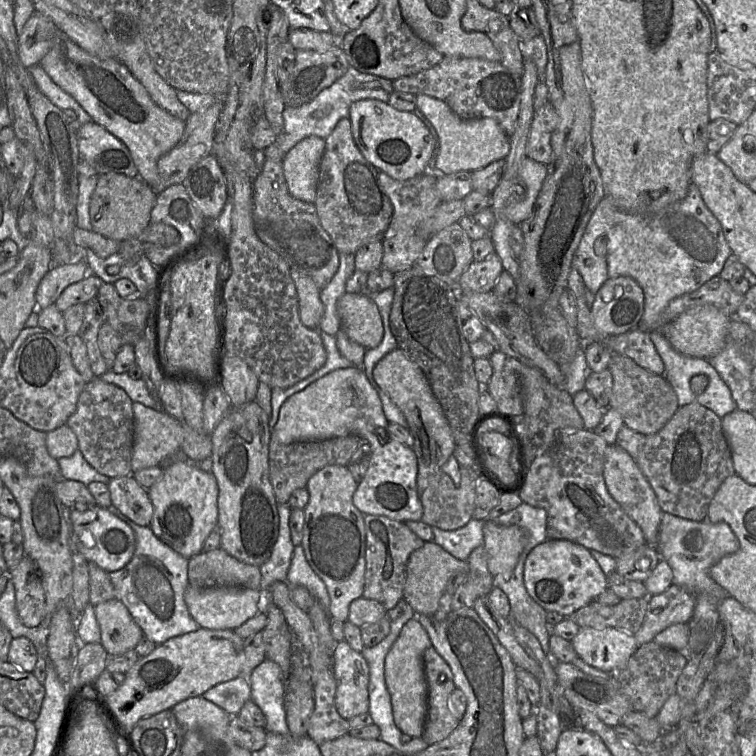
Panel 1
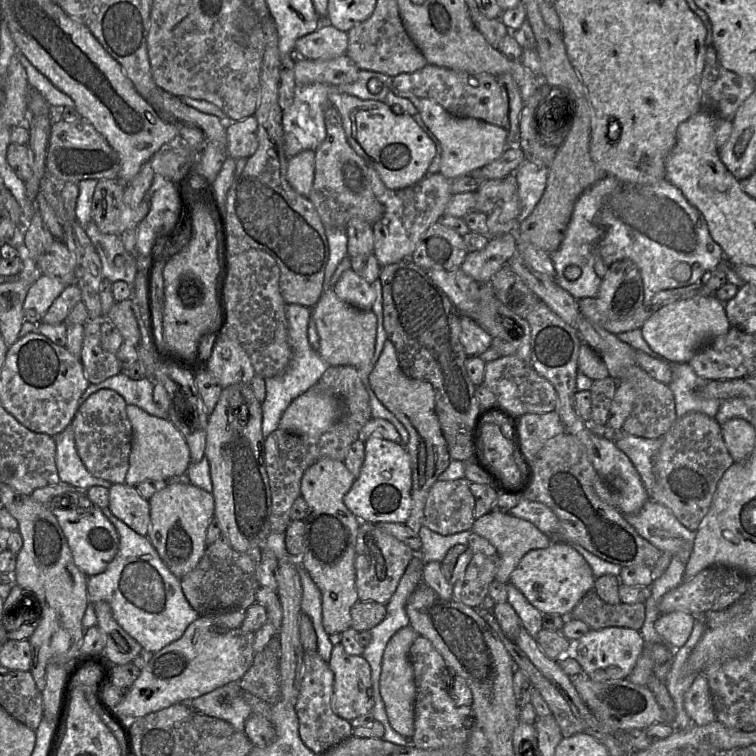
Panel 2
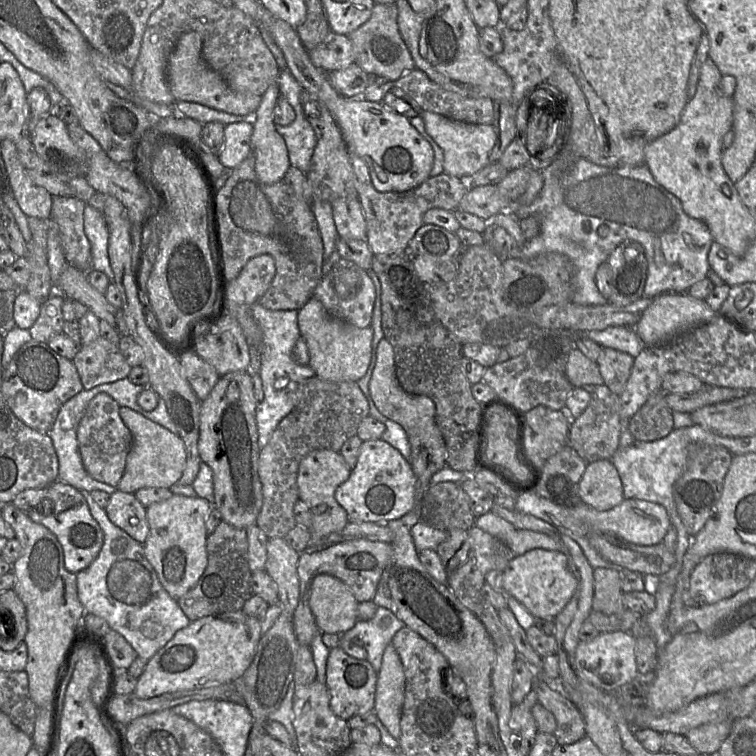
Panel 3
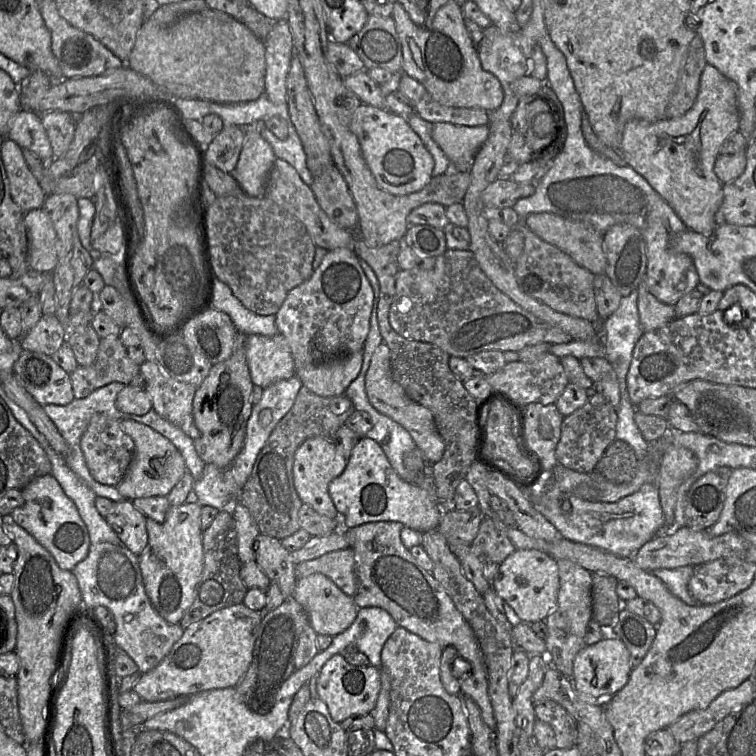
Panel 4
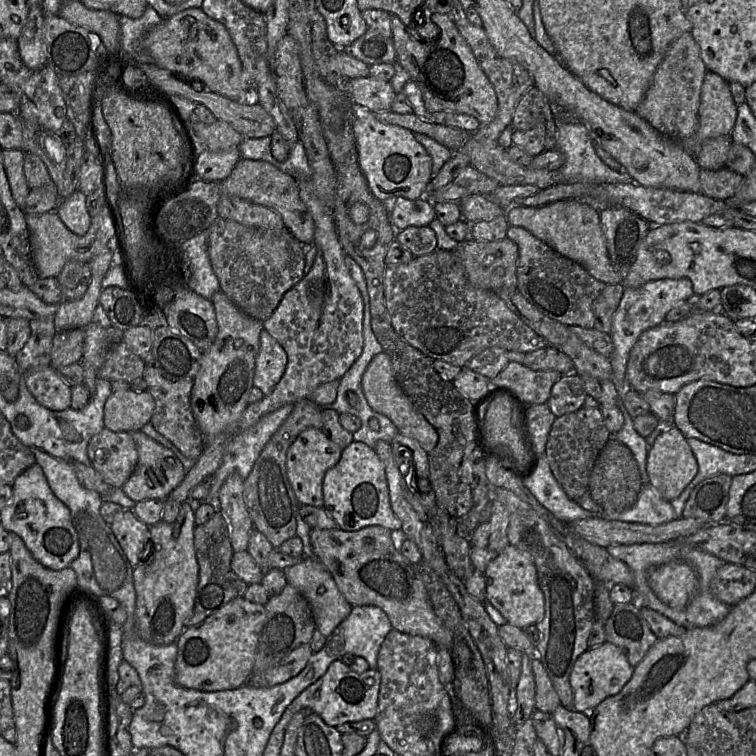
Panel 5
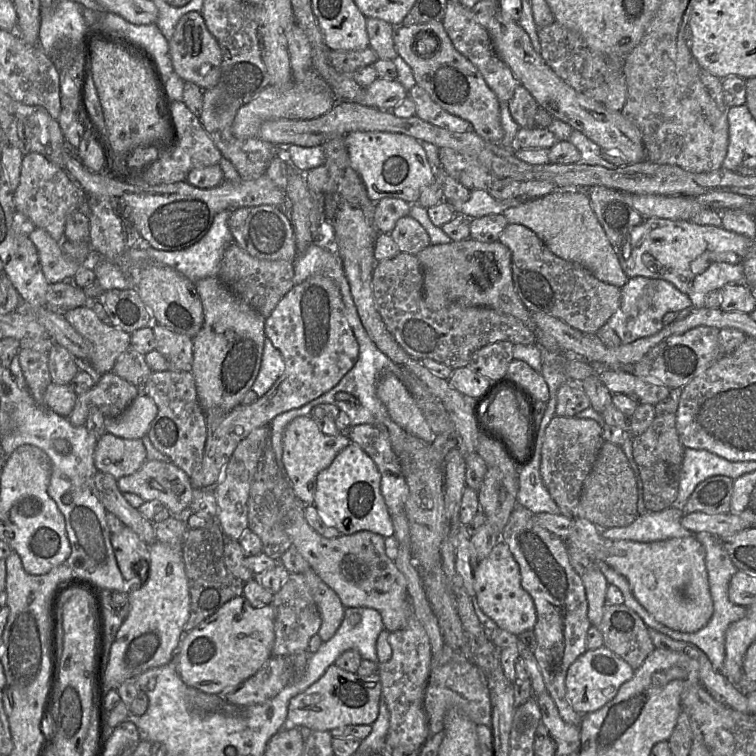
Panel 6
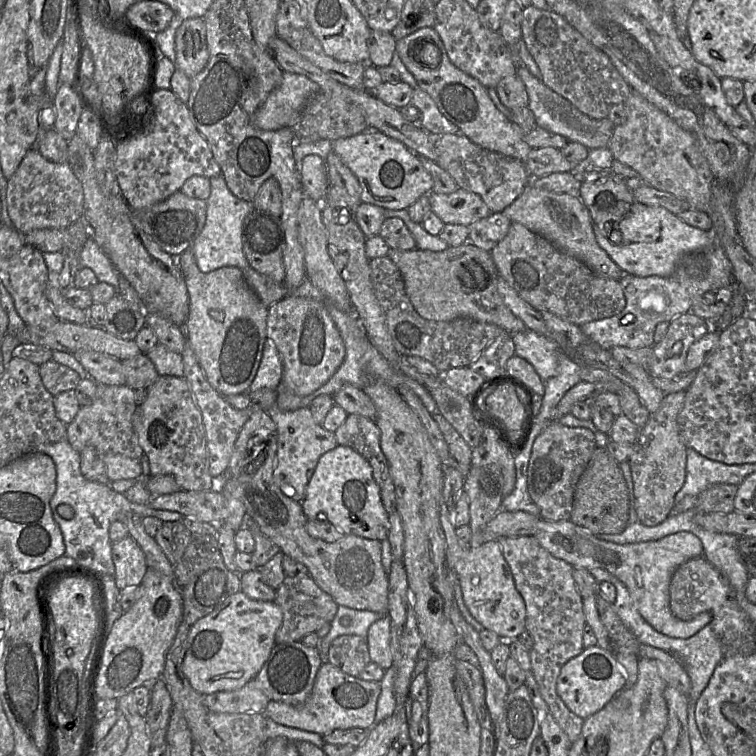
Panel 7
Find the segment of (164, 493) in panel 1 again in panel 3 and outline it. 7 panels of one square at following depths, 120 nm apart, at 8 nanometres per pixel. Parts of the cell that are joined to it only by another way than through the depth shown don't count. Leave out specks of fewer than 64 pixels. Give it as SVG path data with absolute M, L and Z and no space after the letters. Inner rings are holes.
M173 494L146 509L149 534L143 544L145 556L163 588L176 600L197 583L207 566L205 521L212 507L213 504L204 498Z

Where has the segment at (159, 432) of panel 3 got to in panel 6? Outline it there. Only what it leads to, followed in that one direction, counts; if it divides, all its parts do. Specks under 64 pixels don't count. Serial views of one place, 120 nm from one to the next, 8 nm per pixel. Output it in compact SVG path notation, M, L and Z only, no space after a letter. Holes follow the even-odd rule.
M146 460L135 473L119 478L117 485L122 493L137 494L145 501L160 501L171 512L171 515L179 516L184 521L194 498L194 488L189 476L170 461Z

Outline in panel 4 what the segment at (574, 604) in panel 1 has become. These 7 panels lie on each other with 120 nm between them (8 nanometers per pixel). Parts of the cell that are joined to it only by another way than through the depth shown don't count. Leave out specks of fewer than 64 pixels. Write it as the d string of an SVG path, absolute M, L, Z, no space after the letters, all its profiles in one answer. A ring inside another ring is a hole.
M516 549L499 564L491 588L515 611L523 623L545 621L557 605L559 591L557 560L537 549Z

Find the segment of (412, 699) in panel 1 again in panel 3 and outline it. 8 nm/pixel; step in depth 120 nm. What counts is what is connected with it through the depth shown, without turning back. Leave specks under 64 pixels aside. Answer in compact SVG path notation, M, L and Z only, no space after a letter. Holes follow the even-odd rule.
M386 646L378 672L374 713L397 740L401 734L400 720L405 696L405 674L394 646Z

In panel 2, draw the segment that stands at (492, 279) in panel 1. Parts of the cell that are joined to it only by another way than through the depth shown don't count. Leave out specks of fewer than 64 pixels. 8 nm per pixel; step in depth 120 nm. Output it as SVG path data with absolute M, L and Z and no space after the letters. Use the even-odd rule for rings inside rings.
M515 233L490 237L483 249L466 254L461 269L478 282L489 282L498 270L509 262L516 251Z

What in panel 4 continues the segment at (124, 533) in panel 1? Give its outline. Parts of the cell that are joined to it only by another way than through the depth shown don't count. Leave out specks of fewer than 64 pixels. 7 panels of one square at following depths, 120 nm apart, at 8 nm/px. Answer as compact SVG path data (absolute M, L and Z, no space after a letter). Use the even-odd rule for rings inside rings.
M52 474L33 479L21 493L24 503L11 512L10 518L45 547L61 569L72 571L87 556L90 546L88 530L76 505Z

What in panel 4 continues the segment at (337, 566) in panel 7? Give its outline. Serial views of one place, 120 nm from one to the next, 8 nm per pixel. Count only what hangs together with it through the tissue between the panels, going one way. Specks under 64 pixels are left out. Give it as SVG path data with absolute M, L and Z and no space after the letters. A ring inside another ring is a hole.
M380 521L345 529L350 542L350 548L354 552L355 573L357 579L357 591L352 599L359 608L382 608L391 615L398 627L402 627L422 639L437 644L442 648L452 646L458 652L458 657L460 657L461 653L462 658L469 664L469 668L463 671L461 667L458 667L457 675L460 677L460 695L470 697L477 704L485 724L492 730L496 731L496 720L488 696L487 670L478 640L470 625L456 609L454 603L443 587L430 572L426 571L417 563L410 551L403 545L400 539L400 533L403 528L404 525L400 522Z

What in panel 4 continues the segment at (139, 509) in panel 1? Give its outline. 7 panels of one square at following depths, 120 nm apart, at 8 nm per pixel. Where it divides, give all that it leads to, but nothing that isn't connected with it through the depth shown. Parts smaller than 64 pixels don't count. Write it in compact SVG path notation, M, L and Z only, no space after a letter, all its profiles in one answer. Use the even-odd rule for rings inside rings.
M131 500L116 502L105 520L131 552L137 556L142 553L148 543L147 517Z

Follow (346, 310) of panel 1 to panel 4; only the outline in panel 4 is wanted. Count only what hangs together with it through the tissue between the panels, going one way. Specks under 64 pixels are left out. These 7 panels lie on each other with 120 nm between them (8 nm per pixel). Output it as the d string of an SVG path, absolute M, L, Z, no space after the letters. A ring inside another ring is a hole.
M363 350L311 363L298 369L296 375L304 387L322 397L344 394L350 383L357 378L363 363Z

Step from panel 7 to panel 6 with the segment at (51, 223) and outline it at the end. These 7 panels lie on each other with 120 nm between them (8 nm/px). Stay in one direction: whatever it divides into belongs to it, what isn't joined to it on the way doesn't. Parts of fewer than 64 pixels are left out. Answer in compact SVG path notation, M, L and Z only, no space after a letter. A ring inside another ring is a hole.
M32 152L23 156L20 170L20 180L17 189L13 192L16 211L26 215L37 228L44 229L56 241L64 238L67 217L75 210L83 209L87 201L87 194L72 181L64 169L48 161L43 155Z

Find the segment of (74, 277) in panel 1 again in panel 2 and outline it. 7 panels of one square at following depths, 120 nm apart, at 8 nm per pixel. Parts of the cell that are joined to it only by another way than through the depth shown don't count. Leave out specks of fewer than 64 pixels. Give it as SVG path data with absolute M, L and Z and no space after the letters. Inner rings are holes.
M42 274L30 287L23 304L25 321L41 322L54 300L67 285L60 279Z

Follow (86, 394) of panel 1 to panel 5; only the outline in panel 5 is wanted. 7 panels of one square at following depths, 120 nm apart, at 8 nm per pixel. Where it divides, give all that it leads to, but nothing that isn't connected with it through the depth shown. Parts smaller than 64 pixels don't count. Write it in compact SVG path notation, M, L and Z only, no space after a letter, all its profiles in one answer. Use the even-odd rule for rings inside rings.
M104 427L87 446L91 466L112 487L122 487L138 462L137 445L133 434L112 431Z

